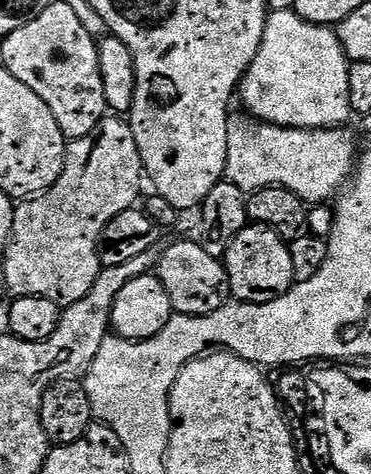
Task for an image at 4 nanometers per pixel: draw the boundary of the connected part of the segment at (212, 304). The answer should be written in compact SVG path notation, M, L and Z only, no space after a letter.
M198 241L175 242L166 251L160 253L157 276L169 292L171 309L175 314L188 314L190 317L205 316L217 312L217 308L226 306L231 298L231 285L227 267L220 259L209 256Z

